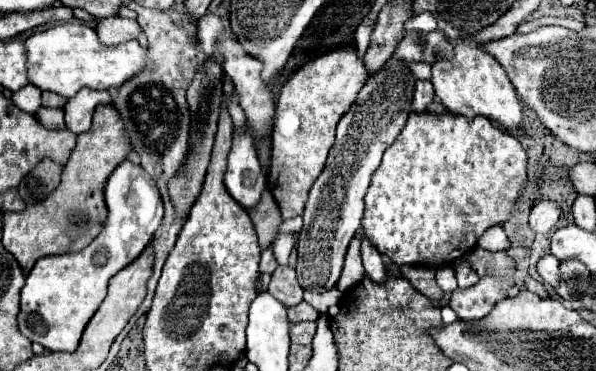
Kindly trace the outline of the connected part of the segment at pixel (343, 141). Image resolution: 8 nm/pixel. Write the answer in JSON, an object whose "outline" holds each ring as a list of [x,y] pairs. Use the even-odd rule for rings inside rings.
{"outline":[[[390,58],[380,72],[368,78],[356,102],[342,116],[336,142],[330,148],[328,162],[310,190],[304,208],[304,228],[298,238],[296,274],[304,290],[326,292],[340,278],[346,248],[360,228],[364,212],[364,194],[370,186],[370,176],[380,166],[384,150],[398,138],[406,118],[412,112],[414,74],[402,62]]]}

